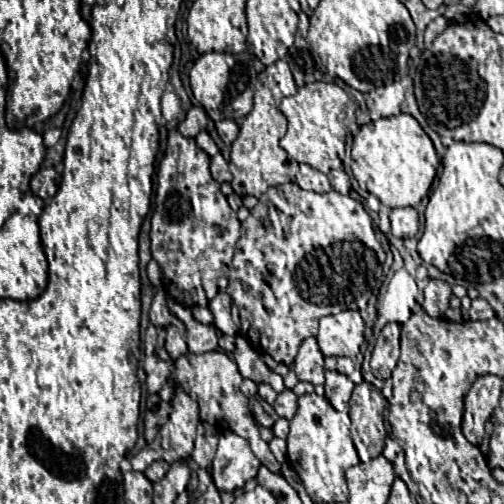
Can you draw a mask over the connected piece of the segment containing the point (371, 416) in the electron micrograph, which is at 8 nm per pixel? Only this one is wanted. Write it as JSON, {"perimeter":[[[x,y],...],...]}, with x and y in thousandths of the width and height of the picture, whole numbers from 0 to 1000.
{"perimeter":[[[716,758],[704,766],[692,794],[692,857],[704,881],[712,919],[728,919],[760,897],[768,853],[760,837],[764,790],[756,774],[748,774],[732,758]]]}

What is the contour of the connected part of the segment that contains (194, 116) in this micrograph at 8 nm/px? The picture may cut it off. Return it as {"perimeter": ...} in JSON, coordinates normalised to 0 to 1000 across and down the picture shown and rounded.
{"perimeter":[[[379,210],[379,218],[367,226],[367,234],[351,246],[351,258],[363,266],[363,270],[379,270],[387,274],[415,242],[415,230],[407,222],[403,210]]]}

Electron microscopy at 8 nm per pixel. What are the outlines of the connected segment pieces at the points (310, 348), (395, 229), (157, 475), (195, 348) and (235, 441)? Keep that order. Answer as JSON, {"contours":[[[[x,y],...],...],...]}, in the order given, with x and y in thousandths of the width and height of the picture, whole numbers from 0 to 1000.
{"contours":[[[[613,667],[597,679],[593,698],[577,722],[577,734],[589,742],[593,754],[605,754],[617,762],[645,762],[641,702],[637,702],[629,675],[621,667]]],[[[780,413],[772,425],[776,456],[784,472],[819,472],[831,456],[823,413]]],[[[312,913],[312,917],[304,917],[300,925],[292,925],[284,940],[288,940],[300,956],[312,956],[312,952],[319,952],[319,948],[331,940],[331,929],[335,929],[335,921],[331,921],[327,913]]],[[[335,595],[335,615],[339,623],[347,623],[371,651],[371,663],[367,663],[367,675],[371,675],[371,687],[375,687],[375,698],[383,702],[399,702],[399,698],[419,698],[431,690],[431,663],[427,663],[427,651],[415,643],[395,643],[383,627],[379,627],[379,615],[363,611],[359,603],[347,603],[343,595]]],[[[454,853],[435,865],[431,897],[423,909],[423,956],[431,972],[478,972],[494,948],[510,944],[514,925],[518,917],[506,909],[486,869]]]]}

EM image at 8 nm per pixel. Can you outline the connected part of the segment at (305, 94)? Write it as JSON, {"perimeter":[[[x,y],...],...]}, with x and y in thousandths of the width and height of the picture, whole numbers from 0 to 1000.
{"perimeter":[[[621,163],[589,179],[585,190],[569,190],[558,202],[558,222],[565,226],[573,250],[565,270],[554,278],[554,290],[569,298],[569,306],[601,325],[621,329],[625,337],[649,345],[681,329],[673,294],[687,286],[692,246],[704,238],[708,202],[692,194],[692,187],[673,175],[669,167],[645,167],[645,163]]]}

